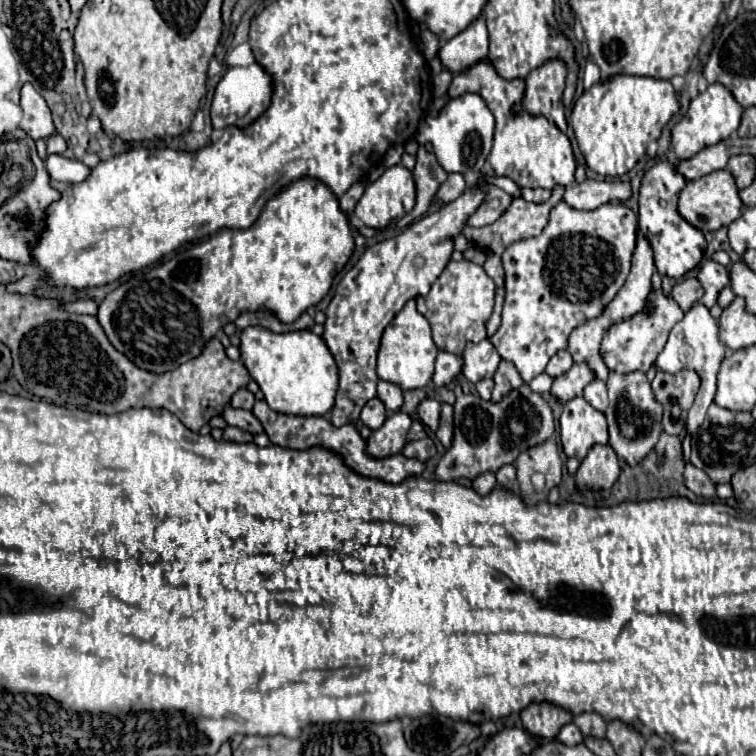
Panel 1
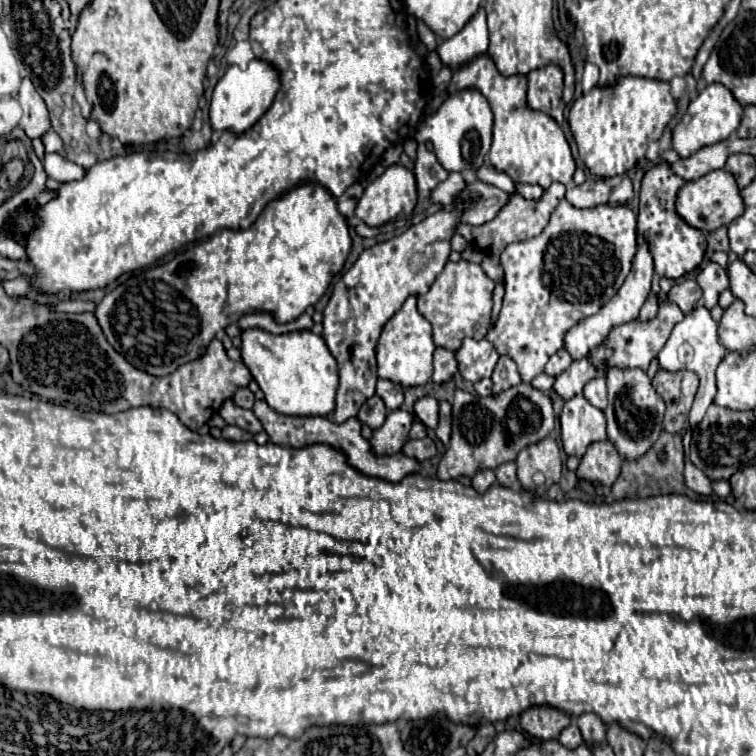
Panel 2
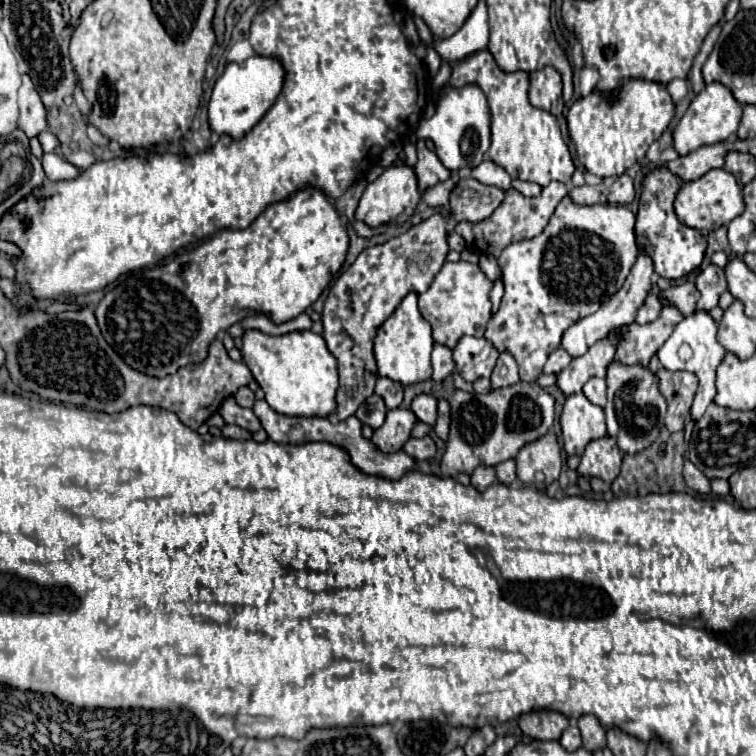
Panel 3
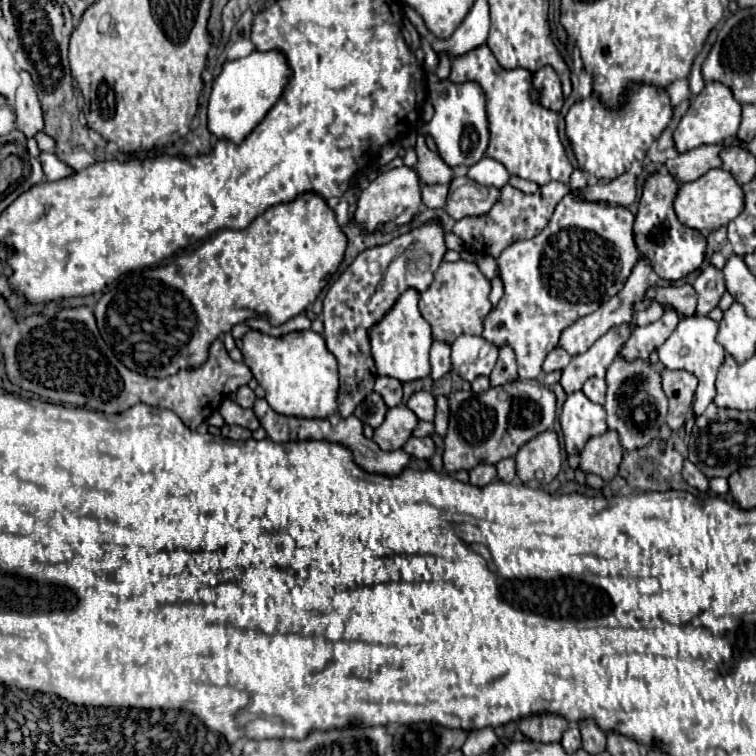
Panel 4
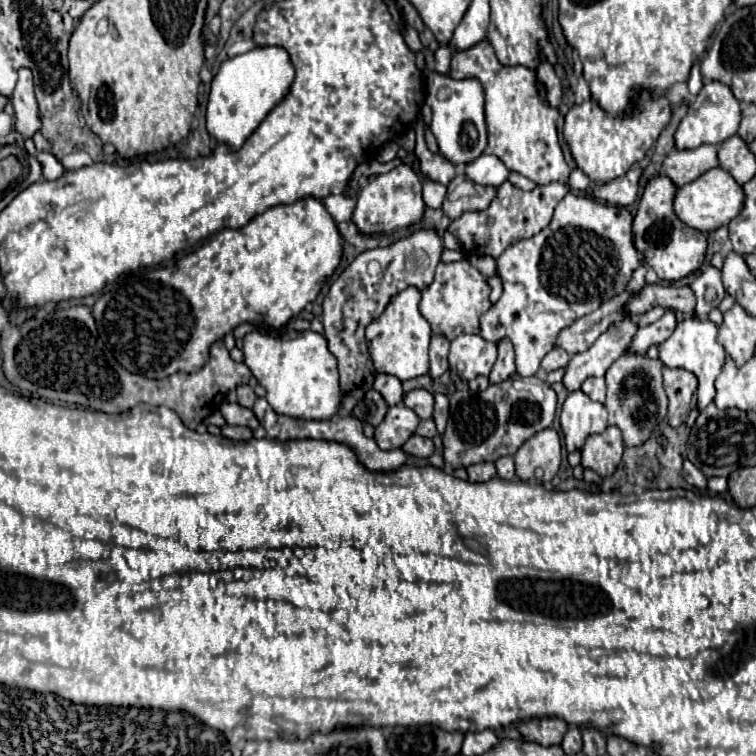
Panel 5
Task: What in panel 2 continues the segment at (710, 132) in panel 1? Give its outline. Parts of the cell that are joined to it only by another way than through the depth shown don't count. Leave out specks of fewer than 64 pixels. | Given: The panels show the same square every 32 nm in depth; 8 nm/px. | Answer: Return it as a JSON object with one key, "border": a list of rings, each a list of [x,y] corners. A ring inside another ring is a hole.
{"border":[[[708,84],[702,92],[698,92],[698,96],[690,102],[686,114],[682,116],[682,120],[678,122],[678,126],[672,132],[674,138],[674,150],[678,152],[680,158],[688,158],[690,154],[694,154],[696,150],[722,142],[726,140],[732,132],[736,132],[738,124],[742,118],[742,106],[738,104],[738,100],[732,96],[732,92],[728,88],[724,88],[722,84]]]}

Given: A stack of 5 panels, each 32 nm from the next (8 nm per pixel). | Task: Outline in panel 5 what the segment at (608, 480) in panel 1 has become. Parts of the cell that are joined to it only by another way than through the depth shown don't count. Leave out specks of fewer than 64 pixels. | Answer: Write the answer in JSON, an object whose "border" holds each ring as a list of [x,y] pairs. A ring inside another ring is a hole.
{"border":[[[608,426],[600,434],[588,436],[582,448],[582,466],[592,468],[602,478],[610,476],[622,460],[624,440],[620,436],[620,428]]]}

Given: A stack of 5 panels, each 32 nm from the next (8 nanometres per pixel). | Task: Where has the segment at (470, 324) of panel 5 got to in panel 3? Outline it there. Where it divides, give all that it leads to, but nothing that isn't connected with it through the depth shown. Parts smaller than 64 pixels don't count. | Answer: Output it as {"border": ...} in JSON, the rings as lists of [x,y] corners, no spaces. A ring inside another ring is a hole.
{"border":[[[464,260],[444,262],[430,288],[418,296],[420,314],[430,322],[432,338],[438,344],[446,344],[448,348],[454,348],[458,338],[466,334],[482,338],[492,314],[492,302],[488,298],[490,290],[492,280],[482,274],[478,264],[470,264]]]}

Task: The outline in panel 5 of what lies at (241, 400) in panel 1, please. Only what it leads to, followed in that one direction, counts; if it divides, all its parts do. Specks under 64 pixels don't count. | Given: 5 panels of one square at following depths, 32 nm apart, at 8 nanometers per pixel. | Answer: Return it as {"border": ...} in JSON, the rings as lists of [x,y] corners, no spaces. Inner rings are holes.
{"border":[[[242,384],[236,388],[236,394],[238,394],[238,404],[244,406],[244,408],[252,408],[254,406],[254,400],[256,400],[256,394],[254,390],[248,386],[248,384]]]}

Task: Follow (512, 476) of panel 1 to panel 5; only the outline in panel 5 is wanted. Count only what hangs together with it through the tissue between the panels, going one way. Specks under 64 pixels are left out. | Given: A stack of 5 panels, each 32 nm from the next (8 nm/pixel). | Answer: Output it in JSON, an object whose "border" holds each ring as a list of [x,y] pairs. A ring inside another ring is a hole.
{"border":[[[502,456],[500,460],[496,460],[496,470],[498,476],[504,480],[514,480],[516,472],[514,472],[514,458],[512,456]]]}

